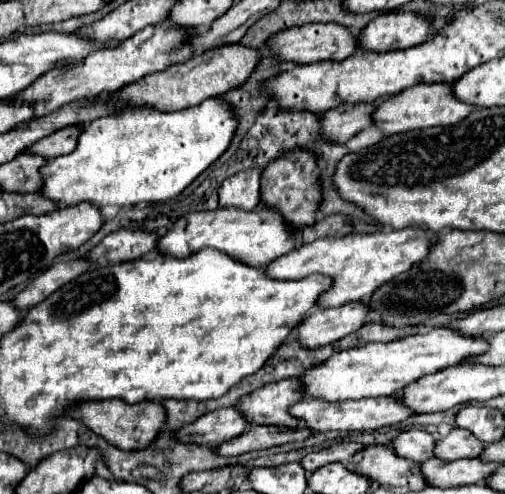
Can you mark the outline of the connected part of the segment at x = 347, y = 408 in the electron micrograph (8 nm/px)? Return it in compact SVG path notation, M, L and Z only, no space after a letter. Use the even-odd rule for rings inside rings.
M302 398L294 406L290 406L290 416L306 422L306 428L312 432L328 432L328 430L376 430L382 426L390 426L402 422L412 416L396 398L362 398L362 400L344 400L344 402L322 402L312 398Z

